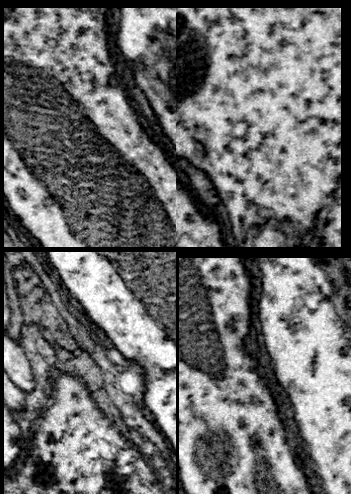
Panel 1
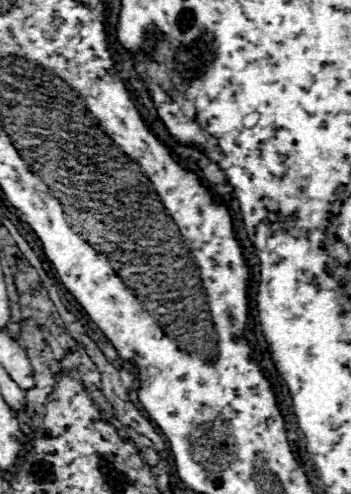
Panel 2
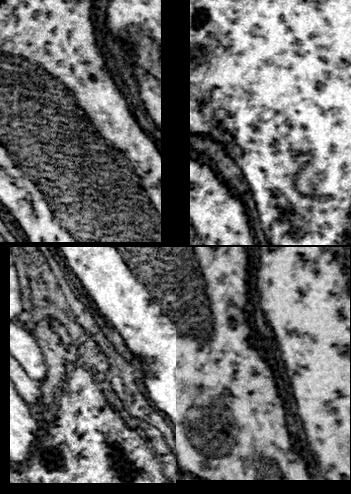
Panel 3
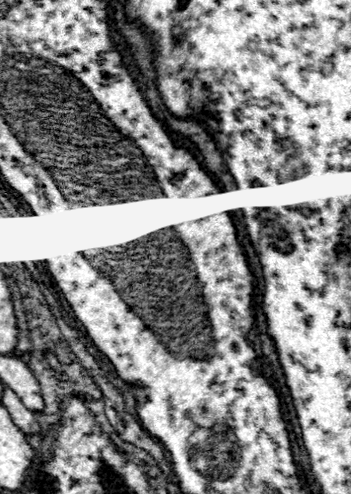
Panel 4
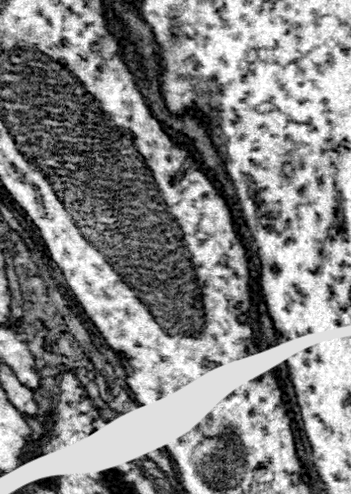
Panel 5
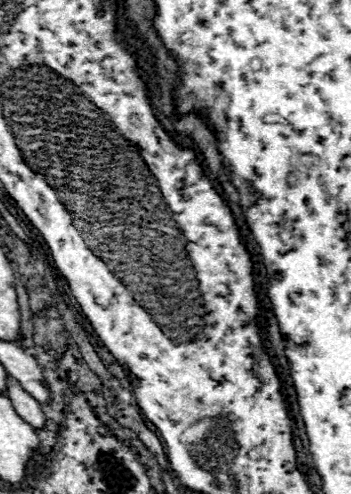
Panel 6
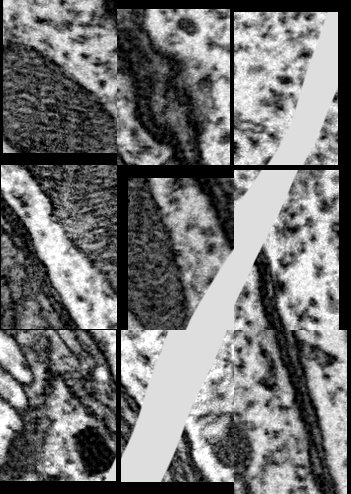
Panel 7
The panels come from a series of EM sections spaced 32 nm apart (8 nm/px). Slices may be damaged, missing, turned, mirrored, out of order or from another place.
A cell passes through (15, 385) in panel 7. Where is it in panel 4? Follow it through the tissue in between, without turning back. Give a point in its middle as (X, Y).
(25, 418)

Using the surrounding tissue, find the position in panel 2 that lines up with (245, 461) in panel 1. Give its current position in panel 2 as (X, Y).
(242, 451)

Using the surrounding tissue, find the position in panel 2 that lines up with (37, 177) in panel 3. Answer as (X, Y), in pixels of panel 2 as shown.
(52, 183)

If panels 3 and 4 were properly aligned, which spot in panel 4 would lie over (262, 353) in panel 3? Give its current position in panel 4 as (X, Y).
(266, 380)

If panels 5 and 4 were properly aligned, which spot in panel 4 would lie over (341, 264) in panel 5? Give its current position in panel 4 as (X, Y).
(346, 285)

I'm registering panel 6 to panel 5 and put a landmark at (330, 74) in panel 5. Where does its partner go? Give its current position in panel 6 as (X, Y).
(334, 83)

